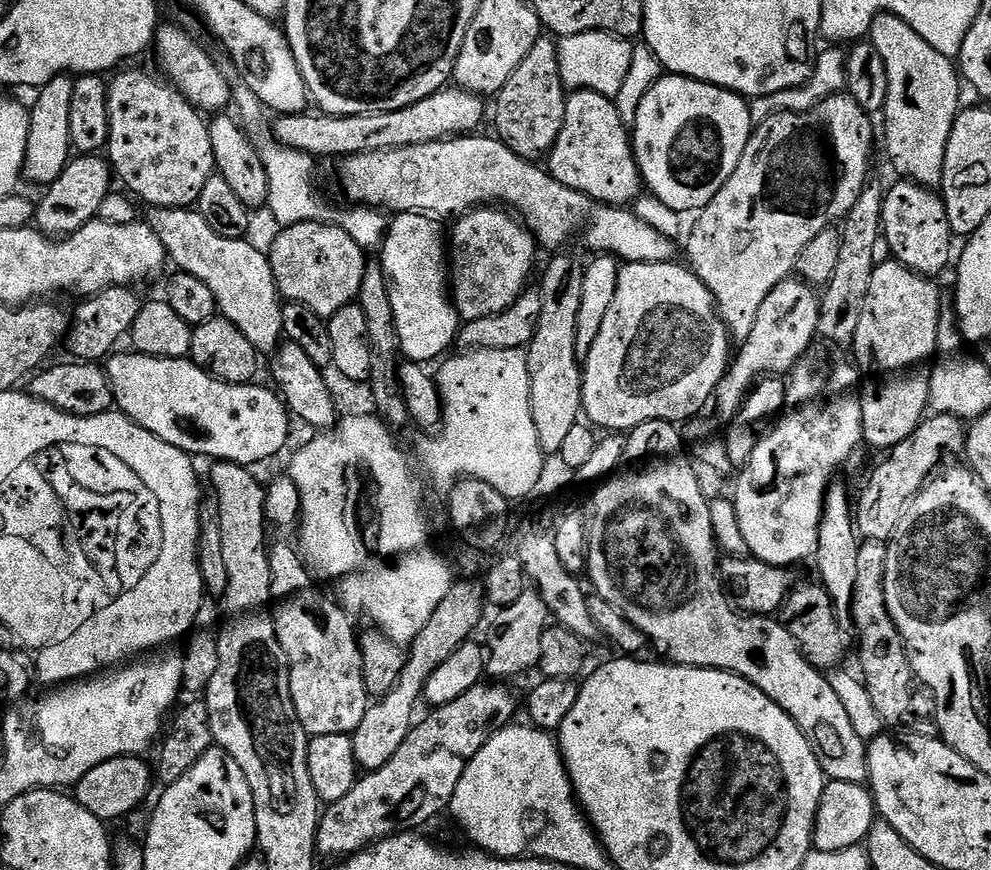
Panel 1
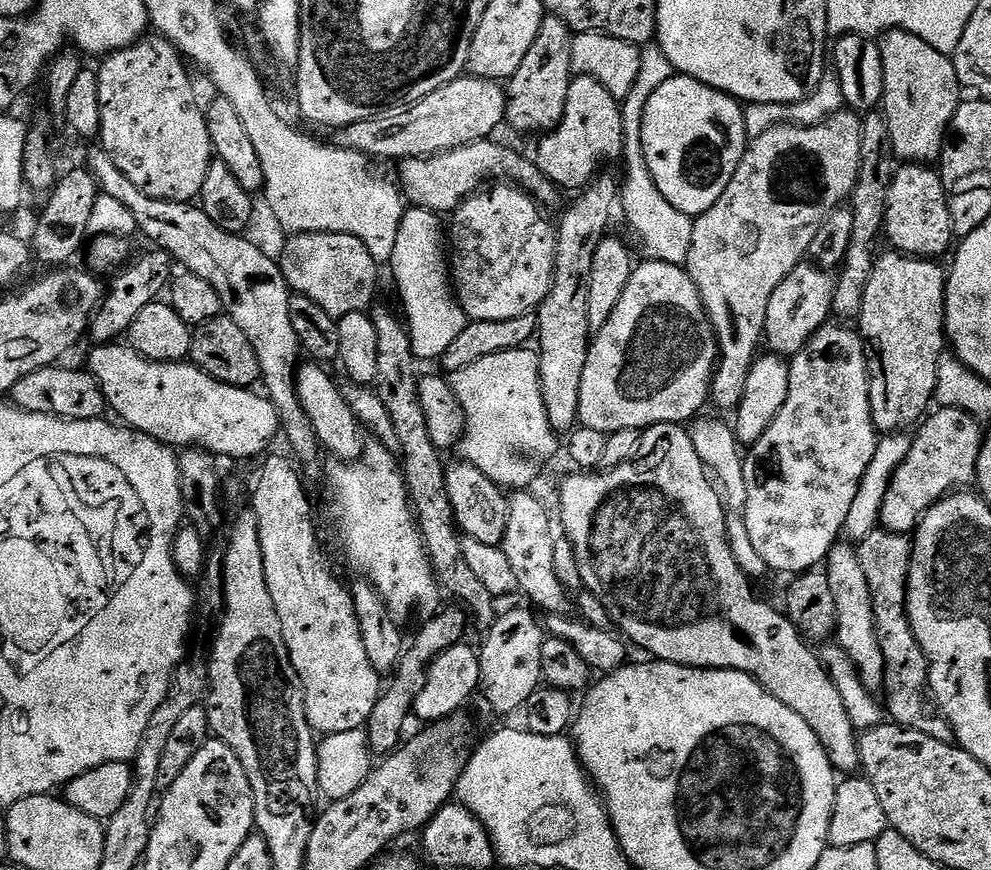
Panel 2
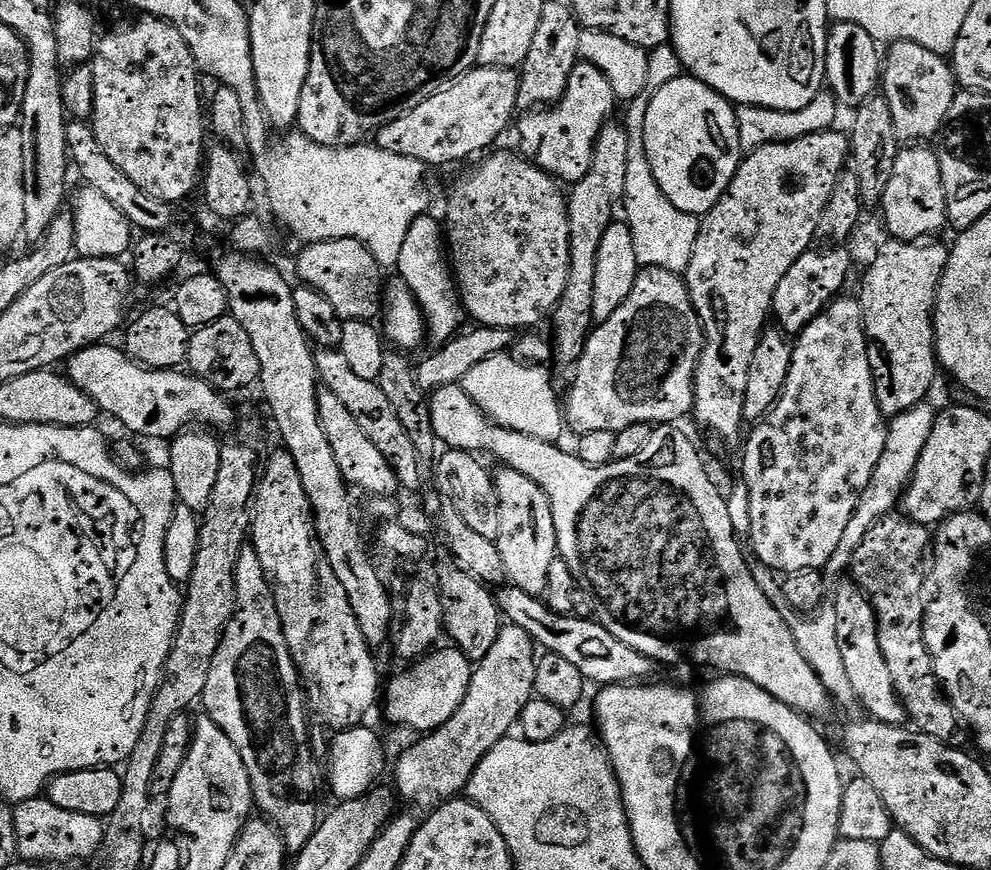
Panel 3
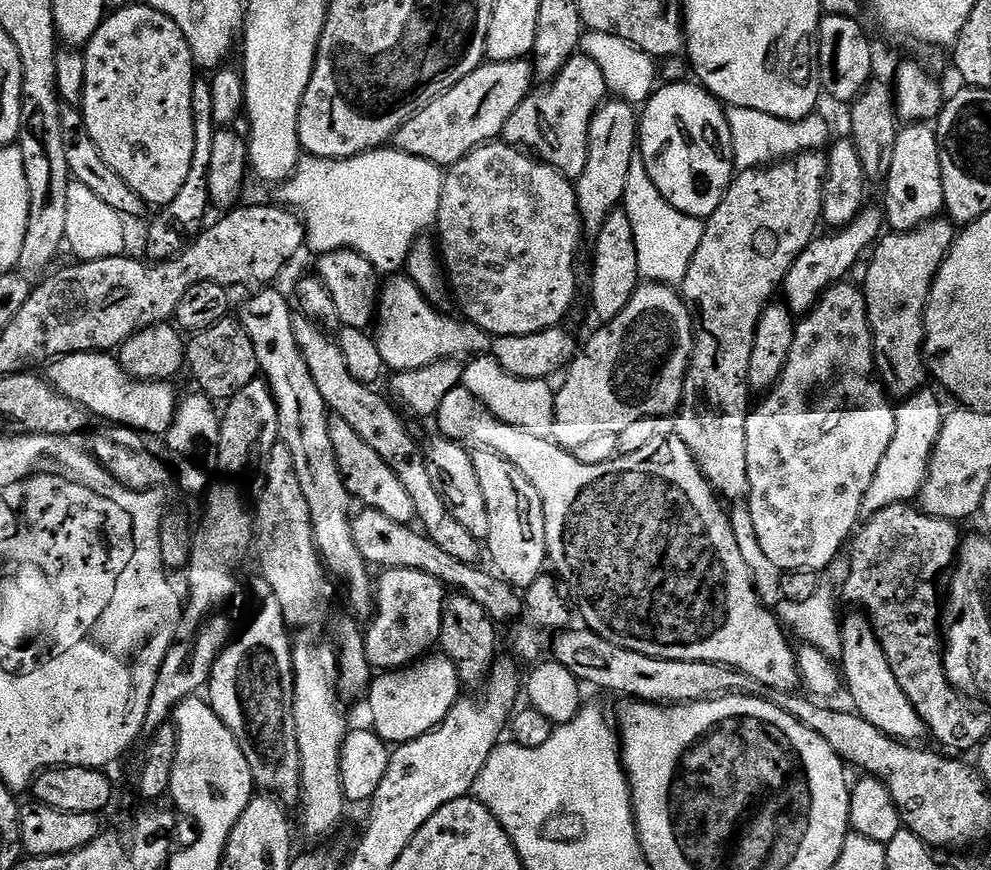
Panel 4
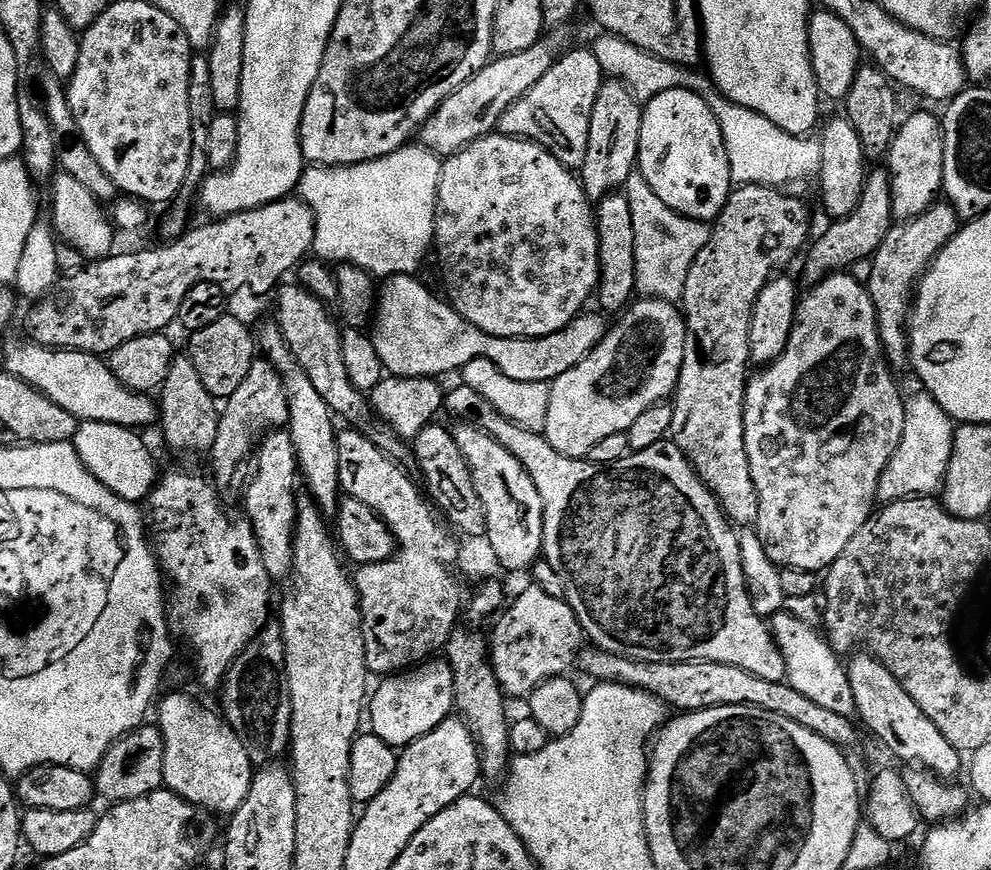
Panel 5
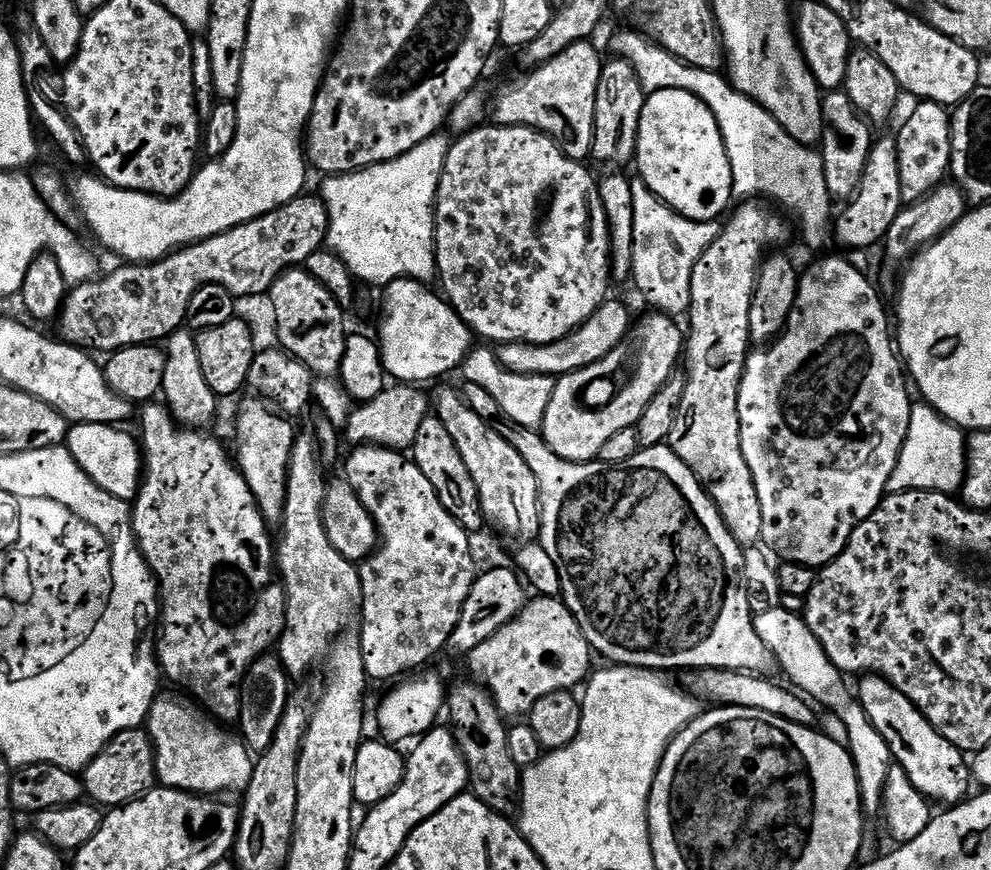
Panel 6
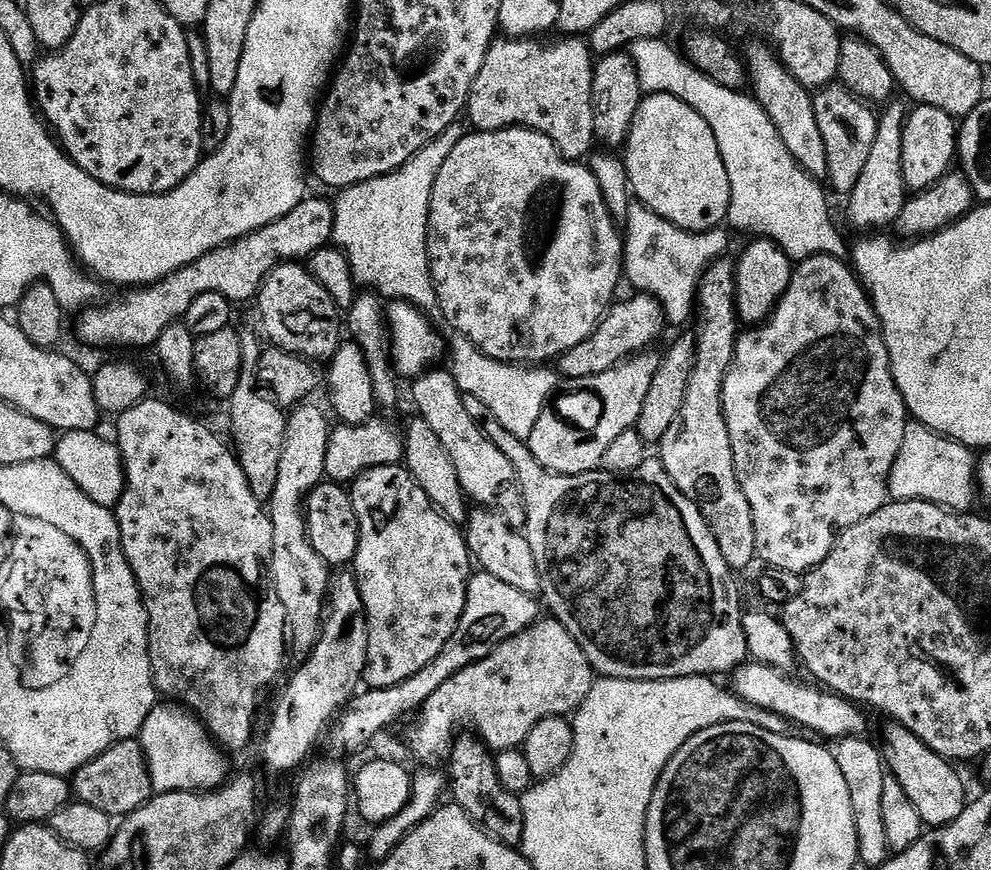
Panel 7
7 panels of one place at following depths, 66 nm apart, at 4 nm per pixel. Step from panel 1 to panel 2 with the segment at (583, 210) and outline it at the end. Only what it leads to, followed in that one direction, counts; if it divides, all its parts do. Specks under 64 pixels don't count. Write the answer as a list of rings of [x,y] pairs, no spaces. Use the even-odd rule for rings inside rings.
[[[492,138],[479,140],[449,152],[439,152],[437,156],[403,161],[399,165],[398,184],[407,203],[418,208],[428,208],[437,214],[451,214],[465,198],[492,181],[511,181],[541,205],[554,203],[558,189],[551,180],[546,179],[542,170],[538,170],[535,159],[528,157],[527,160],[514,149],[504,144],[495,144],[494,141]]]

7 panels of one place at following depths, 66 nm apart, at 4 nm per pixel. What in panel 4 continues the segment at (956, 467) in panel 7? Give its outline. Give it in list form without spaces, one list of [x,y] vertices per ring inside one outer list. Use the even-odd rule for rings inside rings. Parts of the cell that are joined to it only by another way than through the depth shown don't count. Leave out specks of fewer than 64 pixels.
[[[928,391],[915,392],[907,400],[901,400],[895,405],[894,438],[890,440],[890,447],[878,466],[878,474],[874,474],[874,482],[870,482],[870,490],[866,490],[866,498],[862,502],[862,513],[865,517],[878,514],[878,510],[886,510],[886,506],[907,504],[919,497],[928,478],[932,451],[936,448],[946,415],[946,408],[940,405],[939,398]]]

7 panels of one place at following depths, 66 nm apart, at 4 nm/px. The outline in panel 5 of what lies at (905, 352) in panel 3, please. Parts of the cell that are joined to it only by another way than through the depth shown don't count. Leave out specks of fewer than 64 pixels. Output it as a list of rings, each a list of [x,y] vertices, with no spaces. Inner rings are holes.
[[[937,202],[912,220],[893,223],[886,238],[882,238],[882,246],[878,246],[875,256],[871,257],[872,273],[866,279],[866,287],[876,307],[884,357],[893,369],[907,369],[910,364],[908,325],[920,279],[926,275],[939,252],[956,237],[961,227],[960,215],[953,210],[951,204]]]

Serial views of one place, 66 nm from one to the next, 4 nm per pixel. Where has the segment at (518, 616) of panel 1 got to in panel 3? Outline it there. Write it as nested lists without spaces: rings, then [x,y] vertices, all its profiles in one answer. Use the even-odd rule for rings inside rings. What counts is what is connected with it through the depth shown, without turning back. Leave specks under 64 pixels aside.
[[[505,623],[498,634],[498,640],[475,665],[470,678],[469,690],[463,698],[461,705],[452,717],[436,731],[421,735],[417,744],[412,744],[400,756],[396,764],[395,791],[404,800],[409,800],[418,811],[423,814],[431,813],[441,804],[459,797],[467,787],[469,779],[473,776],[478,762],[494,748],[501,740],[505,739],[512,728],[517,727],[522,710],[526,702],[534,698],[535,693],[535,670],[538,659],[538,645],[536,641],[522,630],[522,626]]]

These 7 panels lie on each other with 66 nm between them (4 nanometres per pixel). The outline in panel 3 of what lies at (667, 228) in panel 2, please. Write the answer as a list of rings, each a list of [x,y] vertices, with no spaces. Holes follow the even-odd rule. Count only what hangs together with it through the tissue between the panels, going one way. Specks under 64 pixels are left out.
[[[671,42],[651,49],[648,52],[646,66],[646,84],[638,98],[627,101],[622,117],[626,130],[626,138],[630,138],[630,150],[626,161],[626,190],[622,201],[622,216],[630,226],[630,234],[634,234],[634,254],[638,254],[641,268],[661,268],[677,274],[687,273],[690,266],[690,254],[694,254],[694,242],[698,242],[700,220],[686,214],[662,194],[658,182],[654,178],[654,170],[650,170],[650,158],[646,158],[646,142],[644,127],[646,126],[646,110],[650,110],[652,96],[662,90],[680,76],[685,75],[682,58],[678,58],[678,50]]]

